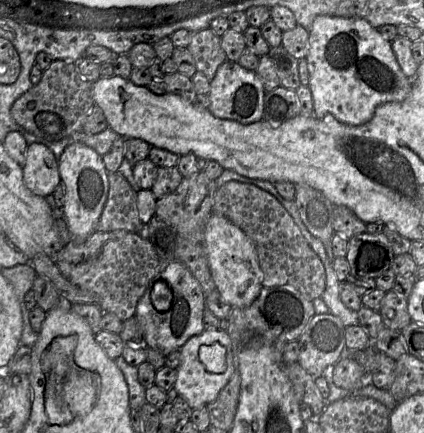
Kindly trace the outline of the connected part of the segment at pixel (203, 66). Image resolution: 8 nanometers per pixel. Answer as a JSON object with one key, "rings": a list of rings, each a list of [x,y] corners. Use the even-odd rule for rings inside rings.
{"rings":[[[209,28],[192,34],[187,49],[195,60],[197,71],[203,73],[211,81],[219,66],[226,61],[221,47],[221,37]]]}

